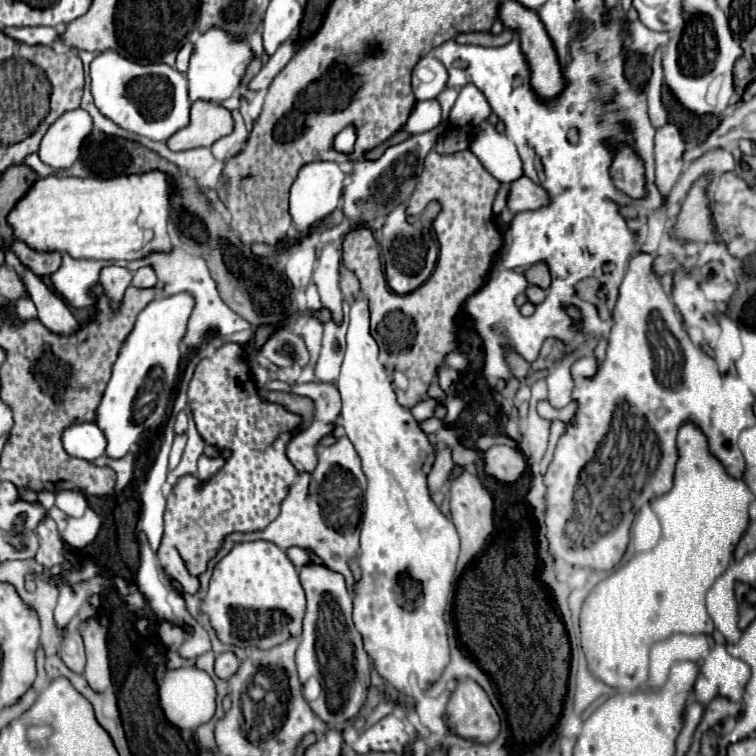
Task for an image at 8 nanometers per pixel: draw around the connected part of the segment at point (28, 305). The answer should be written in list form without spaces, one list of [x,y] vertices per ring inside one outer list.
[[[18,299],[14,303],[14,307],[16,307],[16,313],[18,313],[20,319],[26,319],[28,321],[28,319],[36,319],[38,317],[36,307],[34,307],[34,303],[30,299]]]

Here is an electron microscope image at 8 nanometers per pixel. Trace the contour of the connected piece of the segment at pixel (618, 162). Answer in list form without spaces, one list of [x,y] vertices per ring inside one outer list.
[[[618,145],[616,147],[616,157],[612,163],[612,179],[614,185],[626,193],[632,199],[644,197],[644,165],[640,161],[640,157],[632,151],[632,147],[628,145]]]

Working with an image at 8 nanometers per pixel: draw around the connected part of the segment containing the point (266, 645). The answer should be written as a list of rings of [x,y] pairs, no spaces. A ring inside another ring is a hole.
[[[268,541],[238,543],[214,569],[210,589],[202,601],[202,611],[210,617],[222,643],[244,649],[270,649],[292,635],[302,633],[306,595],[298,579],[298,569],[286,551]]]

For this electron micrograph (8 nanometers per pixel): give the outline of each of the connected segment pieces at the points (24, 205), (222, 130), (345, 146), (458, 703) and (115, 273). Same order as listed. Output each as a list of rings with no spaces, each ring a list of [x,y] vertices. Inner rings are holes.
[[[158,169],[112,179],[46,177],[32,185],[28,195],[8,213],[6,221],[14,229],[16,239],[38,251],[60,251],[74,259],[134,261],[154,251],[172,251],[166,223],[174,191],[174,181]]]
[[[196,101],[192,105],[192,121],[188,127],[176,131],[168,139],[172,151],[186,151],[194,147],[212,147],[218,139],[230,135],[234,129],[232,113],[216,101]]]
[[[346,127],[342,133],[338,133],[338,135],[336,135],[336,139],[334,139],[334,149],[336,149],[336,151],[350,153],[350,151],[352,151],[352,147],[354,147],[354,141],[356,141],[354,127]]]
[[[474,679],[458,681],[448,701],[446,715],[454,733],[464,739],[490,743],[500,733],[500,717],[486,691]]]
[[[112,265],[112,267],[104,267],[102,269],[102,273],[100,273],[100,285],[102,285],[104,295],[108,297],[112,309],[120,307],[124,291],[128,289],[130,281],[132,281],[132,273],[128,269],[124,269],[124,267]]]

